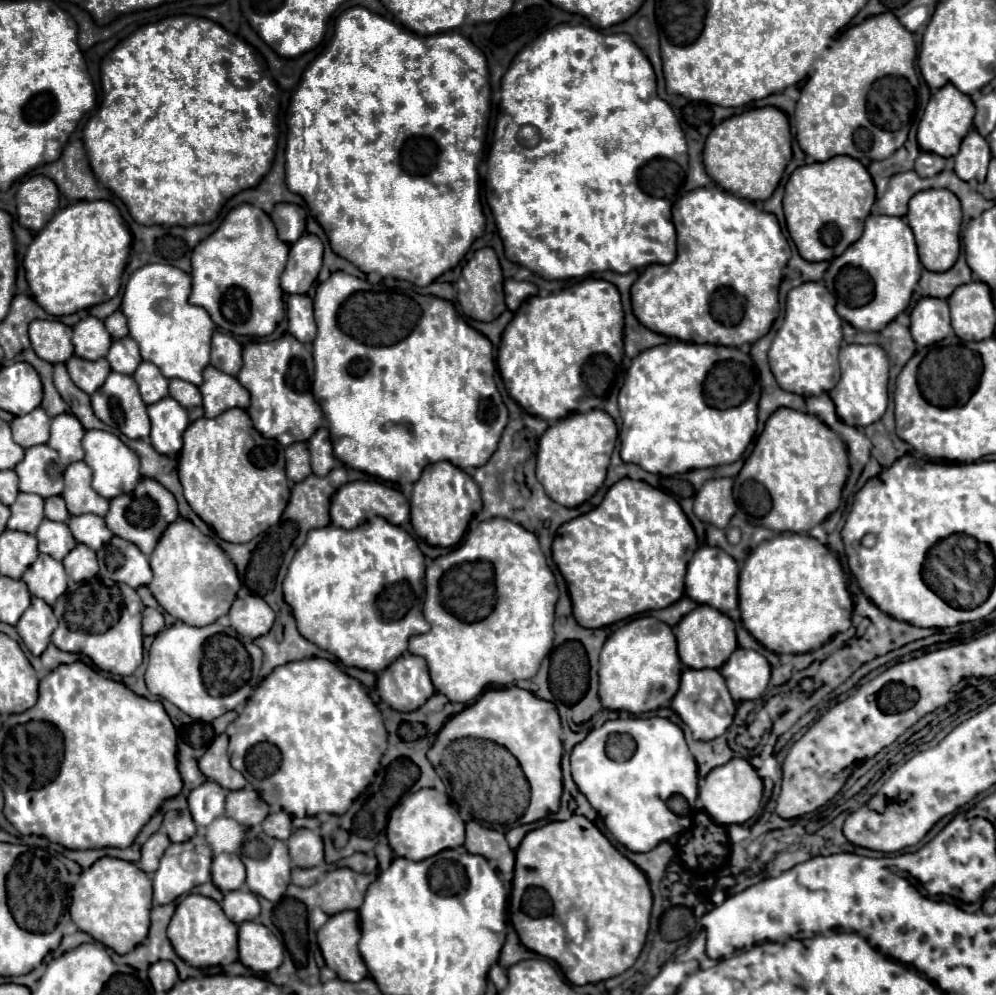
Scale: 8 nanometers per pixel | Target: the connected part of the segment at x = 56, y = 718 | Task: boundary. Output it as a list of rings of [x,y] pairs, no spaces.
[[[83,662],[61,664],[59,668],[49,672],[47,678],[39,682],[37,704],[25,710],[23,714],[11,714],[7,722],[11,726],[29,722],[27,724],[29,744],[31,744],[29,752],[35,762],[33,776],[37,776],[37,780],[41,780],[41,776],[45,780],[57,776],[47,786],[31,788],[23,793],[18,793],[11,786],[2,788],[5,817],[21,834],[43,836],[49,842],[61,844],[69,850],[89,850],[89,848],[109,848],[109,846],[127,848],[133,844],[139,830],[161,808],[161,804],[177,796],[183,788],[183,780],[179,776],[177,758],[175,758],[177,732],[163,704],[137,696],[121,682],[105,678],[103,674],[99,674],[97,670],[89,668]]]

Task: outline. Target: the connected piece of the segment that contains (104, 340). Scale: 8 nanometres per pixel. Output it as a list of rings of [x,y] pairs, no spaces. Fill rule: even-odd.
[[[87,316],[73,328],[73,346],[75,354],[83,360],[99,360],[105,358],[111,346],[111,336],[105,330],[105,324],[95,318]]]

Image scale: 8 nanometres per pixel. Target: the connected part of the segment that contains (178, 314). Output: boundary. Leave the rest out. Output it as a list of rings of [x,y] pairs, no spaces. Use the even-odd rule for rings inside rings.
[[[145,264],[143,268],[135,270],[125,286],[121,312],[125,312],[129,324],[129,336],[139,344],[141,358],[153,362],[165,378],[181,378],[195,386],[203,382],[203,370],[209,366],[209,352],[211,352],[211,336],[215,330],[213,320],[201,306],[189,304],[191,292],[191,276],[179,268],[169,264]]]

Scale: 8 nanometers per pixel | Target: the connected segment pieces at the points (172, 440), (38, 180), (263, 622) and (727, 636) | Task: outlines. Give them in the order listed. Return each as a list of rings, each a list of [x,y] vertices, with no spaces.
[[[171,396],[147,406],[151,420],[151,444],[157,452],[165,456],[179,456],[181,452],[181,436],[189,426],[187,410],[177,404]]]
[[[33,176],[17,192],[17,220],[33,234],[39,232],[59,208],[59,190],[47,176]]]
[[[247,596],[247,598],[237,598],[233,602],[229,618],[231,626],[237,630],[239,636],[259,638],[271,630],[275,622],[275,612],[261,596]]]
[[[707,604],[697,606],[687,616],[681,618],[681,622],[673,628],[679,648],[679,658],[687,668],[703,670],[703,668],[721,668],[725,660],[735,652],[737,638],[735,638],[735,626],[733,620],[715,608],[709,608]]]

